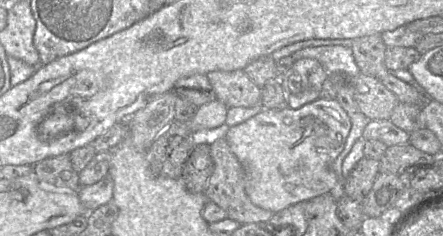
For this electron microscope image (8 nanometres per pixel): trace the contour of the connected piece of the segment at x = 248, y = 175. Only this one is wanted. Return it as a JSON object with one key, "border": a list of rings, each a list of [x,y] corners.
{"border":[[[318,98],[298,109],[266,109],[228,129],[225,139],[245,172],[245,191],[251,202],[273,213],[329,193],[337,182],[334,162],[345,146],[351,120],[337,100]]]}

